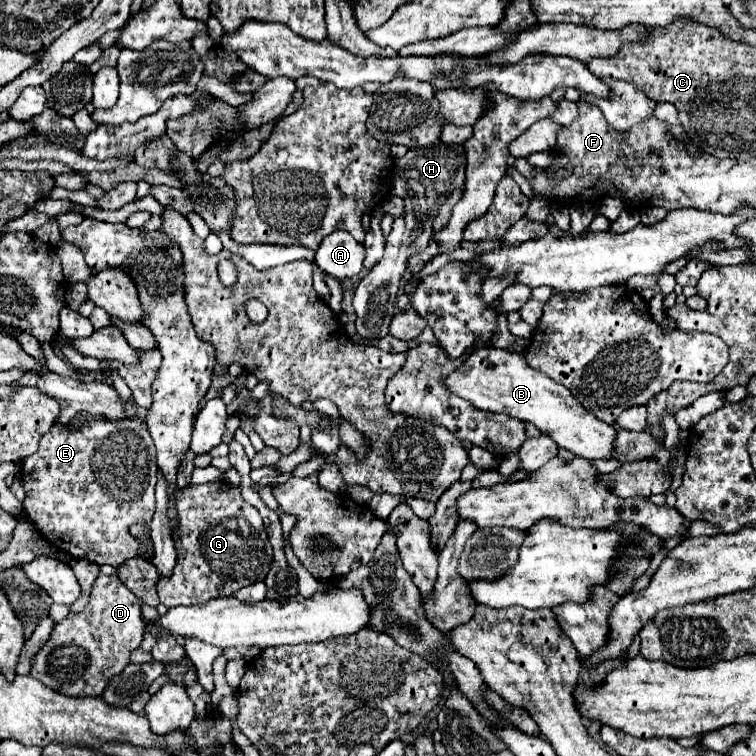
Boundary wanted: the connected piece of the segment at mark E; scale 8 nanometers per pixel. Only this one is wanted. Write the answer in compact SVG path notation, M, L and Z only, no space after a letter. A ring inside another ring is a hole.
M138 415L120 421L90 419L78 429L54 425L40 439L38 451L22 461L22 485L26 491L24 511L40 535L60 551L66 551L76 559L88 559L96 565L120 567L128 559L142 555L142 543L138 537L130 535L130 525L142 523L150 529L154 515L156 473L156 449L144 421Z

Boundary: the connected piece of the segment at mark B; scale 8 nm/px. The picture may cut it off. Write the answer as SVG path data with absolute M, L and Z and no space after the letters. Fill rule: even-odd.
M476 349L468 361L452 371L444 385L458 397L470 401L476 409L490 413L506 413L510 417L534 423L542 433L550 435L552 441L584 459L610 459L614 455L616 427L596 419L586 411L576 397L556 381L548 379L544 373L528 367L522 353L512 353L504 349Z

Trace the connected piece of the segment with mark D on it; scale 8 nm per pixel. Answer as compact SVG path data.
M100 575L82 613L68 615L54 625L52 637L32 659L30 675L70 697L100 697L108 681L130 663L130 653L140 647L144 631L140 599L118 577Z

